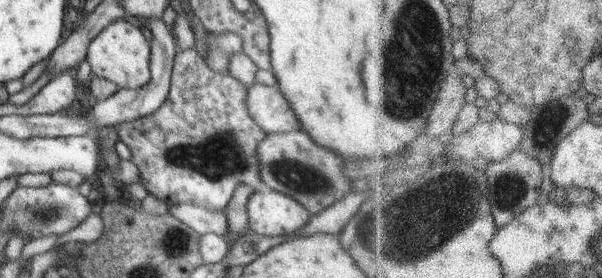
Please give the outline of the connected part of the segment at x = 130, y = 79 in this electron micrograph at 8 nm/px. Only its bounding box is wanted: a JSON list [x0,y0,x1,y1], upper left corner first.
[86,19,150,89]

